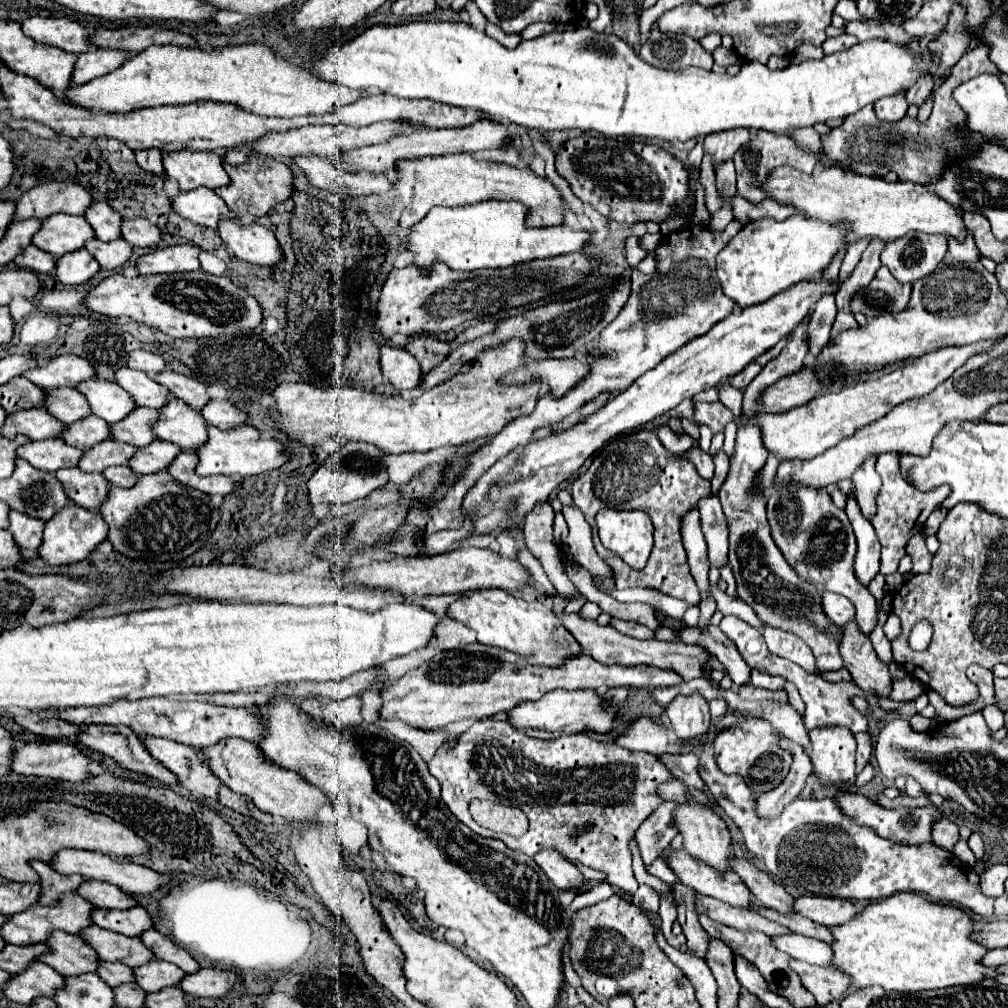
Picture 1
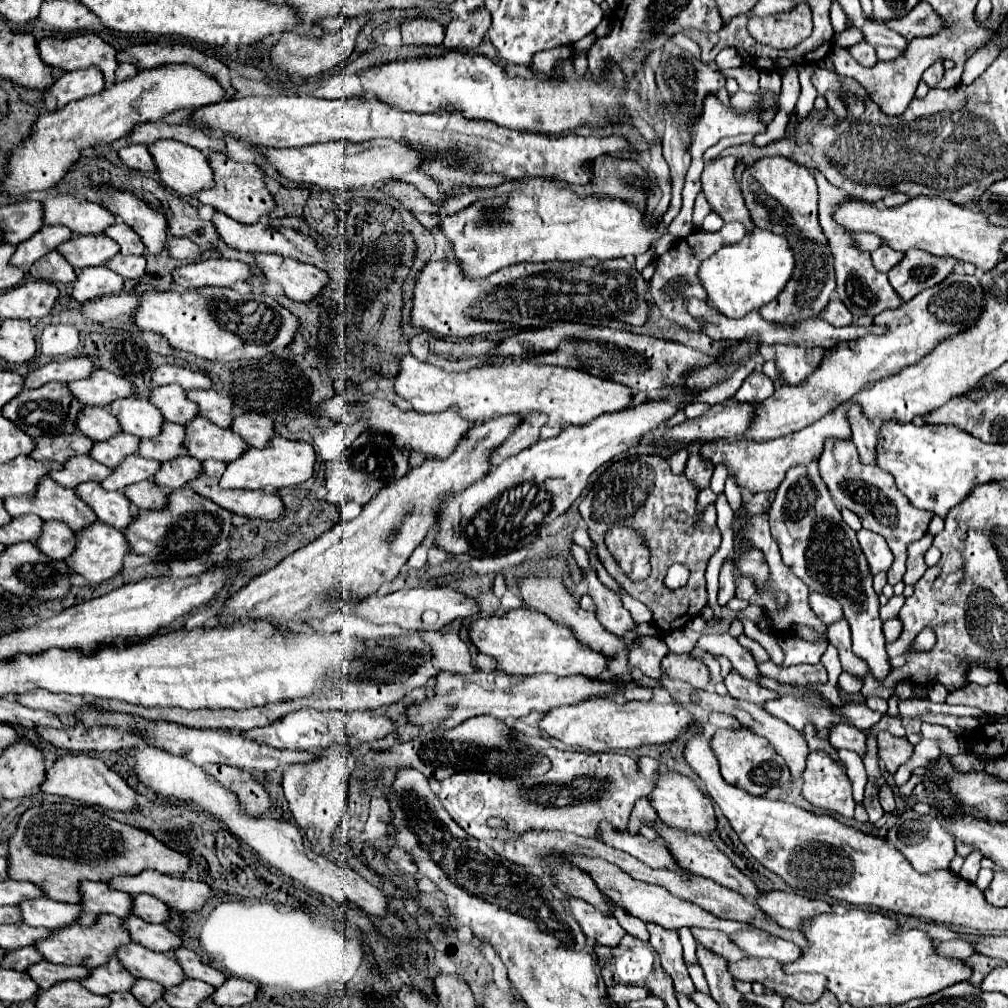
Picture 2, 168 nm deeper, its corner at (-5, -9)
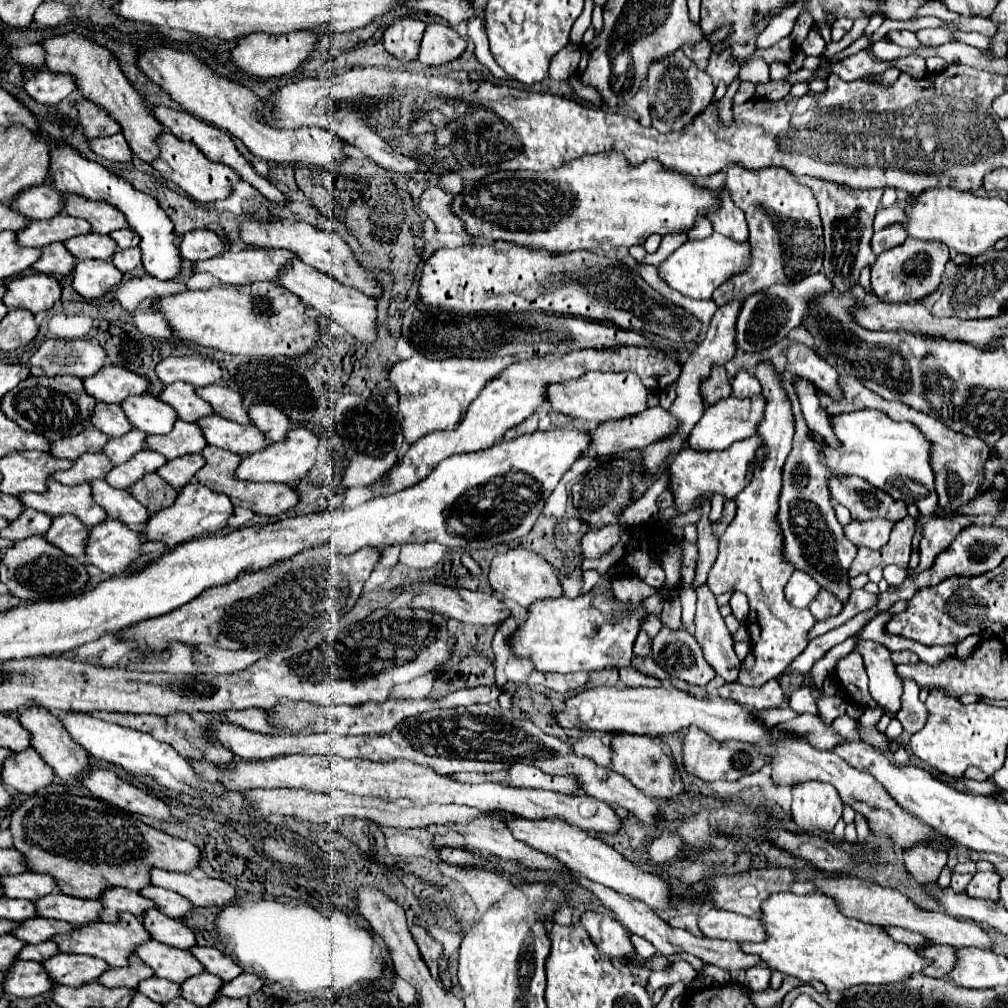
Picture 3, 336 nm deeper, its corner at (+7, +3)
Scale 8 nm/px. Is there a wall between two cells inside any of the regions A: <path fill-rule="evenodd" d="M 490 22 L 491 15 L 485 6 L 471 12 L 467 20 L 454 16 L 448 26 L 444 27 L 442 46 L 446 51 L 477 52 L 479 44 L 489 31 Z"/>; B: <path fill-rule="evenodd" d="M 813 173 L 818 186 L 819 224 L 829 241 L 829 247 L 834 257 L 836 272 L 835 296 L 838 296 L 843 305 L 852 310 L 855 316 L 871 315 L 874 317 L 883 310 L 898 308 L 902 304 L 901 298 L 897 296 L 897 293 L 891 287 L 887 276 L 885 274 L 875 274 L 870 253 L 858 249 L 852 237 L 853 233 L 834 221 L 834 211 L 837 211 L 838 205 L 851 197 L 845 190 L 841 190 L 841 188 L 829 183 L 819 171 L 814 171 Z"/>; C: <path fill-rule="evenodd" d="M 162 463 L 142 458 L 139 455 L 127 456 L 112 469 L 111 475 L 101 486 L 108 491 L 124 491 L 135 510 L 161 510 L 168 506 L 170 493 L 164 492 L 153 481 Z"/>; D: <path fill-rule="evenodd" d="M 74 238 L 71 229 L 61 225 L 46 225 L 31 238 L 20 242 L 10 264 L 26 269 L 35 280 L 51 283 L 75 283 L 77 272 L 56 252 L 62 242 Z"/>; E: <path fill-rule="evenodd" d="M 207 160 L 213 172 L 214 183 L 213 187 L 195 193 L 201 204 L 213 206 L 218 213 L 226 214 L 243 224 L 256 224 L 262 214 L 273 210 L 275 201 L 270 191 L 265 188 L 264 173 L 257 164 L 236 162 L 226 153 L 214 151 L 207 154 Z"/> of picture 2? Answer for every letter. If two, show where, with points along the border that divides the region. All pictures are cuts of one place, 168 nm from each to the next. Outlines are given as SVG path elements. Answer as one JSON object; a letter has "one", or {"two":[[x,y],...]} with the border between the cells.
{"A":"one","B":"one","C":{"two":[[152,480],[145,479],[139,481],[128,485],[123,490]]},"D":{"two":[[55,251],[45,253],[26,269]]},"E":"one"}

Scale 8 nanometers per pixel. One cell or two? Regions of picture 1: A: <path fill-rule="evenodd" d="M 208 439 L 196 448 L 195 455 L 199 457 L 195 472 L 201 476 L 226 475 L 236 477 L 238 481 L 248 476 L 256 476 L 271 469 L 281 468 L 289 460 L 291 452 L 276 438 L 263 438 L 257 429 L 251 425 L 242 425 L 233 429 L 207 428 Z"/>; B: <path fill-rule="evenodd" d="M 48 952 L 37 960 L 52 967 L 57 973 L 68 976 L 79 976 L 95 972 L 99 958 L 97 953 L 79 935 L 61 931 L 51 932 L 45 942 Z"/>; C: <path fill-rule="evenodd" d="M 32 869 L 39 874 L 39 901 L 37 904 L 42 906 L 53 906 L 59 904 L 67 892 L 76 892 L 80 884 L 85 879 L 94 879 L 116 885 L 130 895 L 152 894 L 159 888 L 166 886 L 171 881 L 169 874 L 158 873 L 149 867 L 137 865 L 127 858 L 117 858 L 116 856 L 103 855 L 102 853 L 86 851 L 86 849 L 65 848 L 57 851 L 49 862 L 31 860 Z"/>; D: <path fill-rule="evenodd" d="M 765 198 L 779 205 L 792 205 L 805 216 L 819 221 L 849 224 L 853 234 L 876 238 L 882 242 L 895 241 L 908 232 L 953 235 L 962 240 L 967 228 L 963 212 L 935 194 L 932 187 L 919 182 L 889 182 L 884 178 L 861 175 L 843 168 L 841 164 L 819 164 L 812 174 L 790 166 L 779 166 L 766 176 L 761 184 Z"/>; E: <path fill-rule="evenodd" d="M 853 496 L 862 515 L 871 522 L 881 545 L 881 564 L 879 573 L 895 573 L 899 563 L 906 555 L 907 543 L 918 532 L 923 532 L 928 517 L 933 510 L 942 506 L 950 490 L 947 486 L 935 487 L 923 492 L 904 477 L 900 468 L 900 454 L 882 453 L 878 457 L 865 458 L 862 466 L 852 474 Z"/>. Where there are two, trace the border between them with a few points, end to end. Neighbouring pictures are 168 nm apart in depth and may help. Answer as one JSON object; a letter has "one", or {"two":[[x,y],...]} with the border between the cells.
{"A":"one","B":"one","C":{"two":[[49,862],[50,867],[60,873],[76,873],[85,878]]},"D":"one","E":{"two":[[876,457],[874,468],[880,477],[880,488],[875,498],[876,511],[871,522]]}}

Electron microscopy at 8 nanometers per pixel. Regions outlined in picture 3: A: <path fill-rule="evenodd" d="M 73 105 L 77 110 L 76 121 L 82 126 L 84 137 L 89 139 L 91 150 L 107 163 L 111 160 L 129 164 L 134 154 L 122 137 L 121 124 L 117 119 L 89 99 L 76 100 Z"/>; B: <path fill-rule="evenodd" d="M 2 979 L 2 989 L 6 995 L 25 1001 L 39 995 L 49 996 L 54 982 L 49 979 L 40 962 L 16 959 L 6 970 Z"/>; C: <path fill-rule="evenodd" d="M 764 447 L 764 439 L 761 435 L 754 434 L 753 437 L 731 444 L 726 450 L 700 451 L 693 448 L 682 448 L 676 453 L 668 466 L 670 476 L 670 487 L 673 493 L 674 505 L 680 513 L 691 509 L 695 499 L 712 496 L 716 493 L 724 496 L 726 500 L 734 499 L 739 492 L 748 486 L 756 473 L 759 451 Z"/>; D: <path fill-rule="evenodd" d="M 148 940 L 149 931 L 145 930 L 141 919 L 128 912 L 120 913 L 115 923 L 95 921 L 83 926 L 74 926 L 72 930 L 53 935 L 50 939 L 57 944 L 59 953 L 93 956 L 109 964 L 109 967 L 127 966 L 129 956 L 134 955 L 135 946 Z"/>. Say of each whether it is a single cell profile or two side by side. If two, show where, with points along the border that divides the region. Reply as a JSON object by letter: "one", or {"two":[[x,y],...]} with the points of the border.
{"A":{"two":[[121,133],[117,132],[112,135],[91,137],[89,139]]},"B":"one","C":"one","D":"one"}

